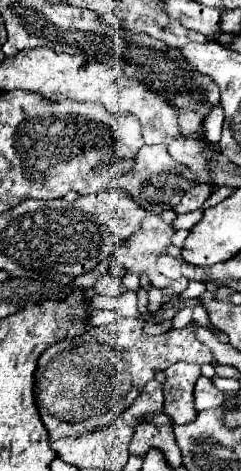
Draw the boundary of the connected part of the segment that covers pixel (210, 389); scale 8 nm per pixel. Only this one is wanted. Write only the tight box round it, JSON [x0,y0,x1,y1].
[195,377,225,411]

